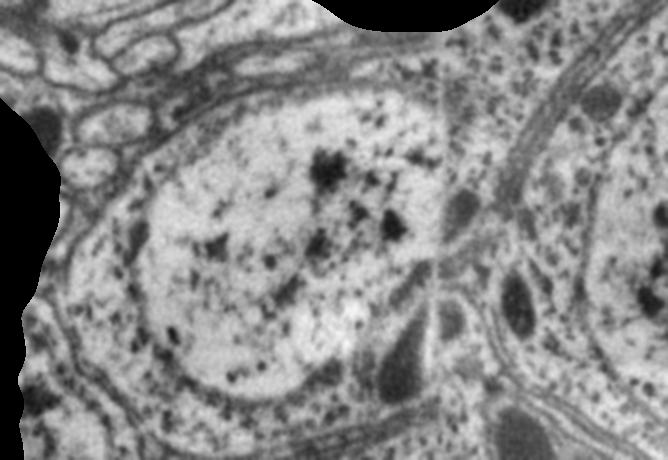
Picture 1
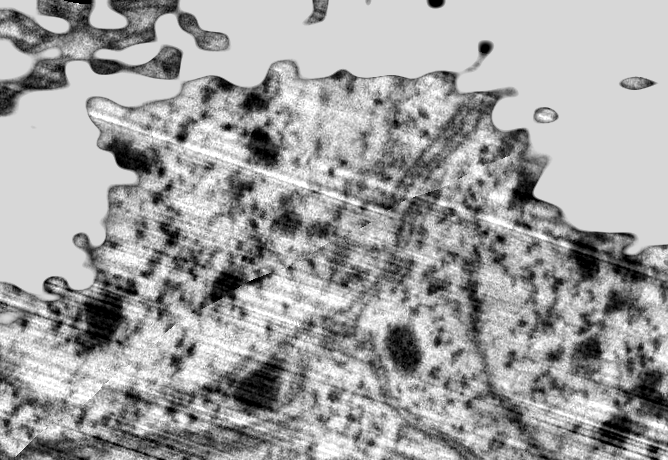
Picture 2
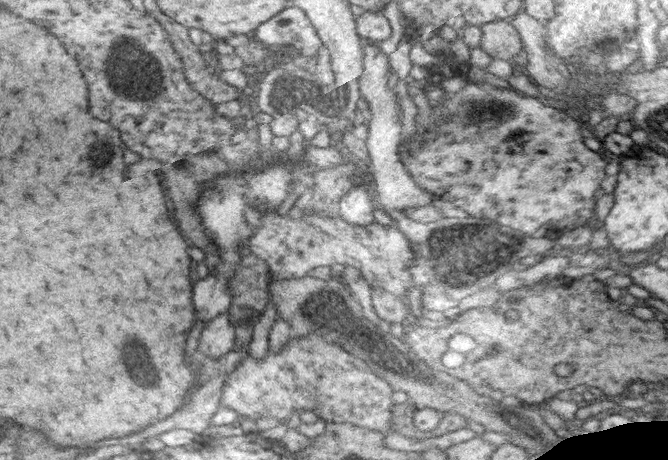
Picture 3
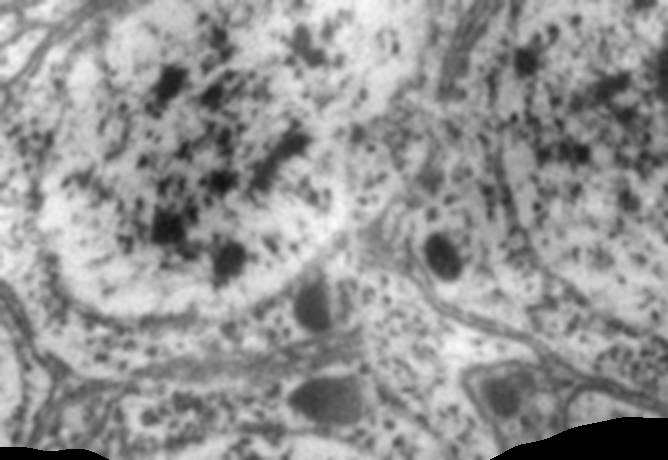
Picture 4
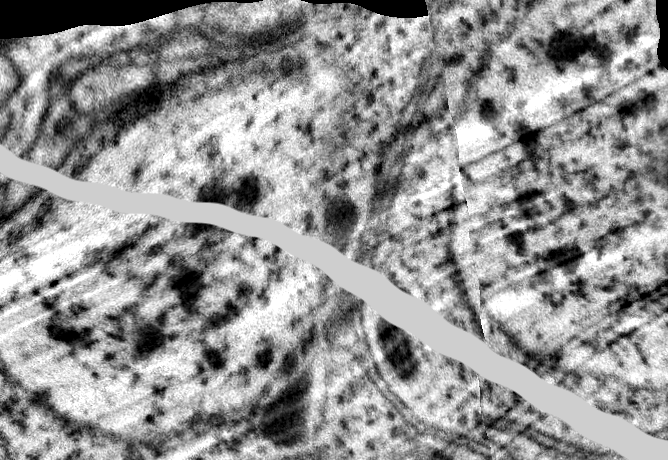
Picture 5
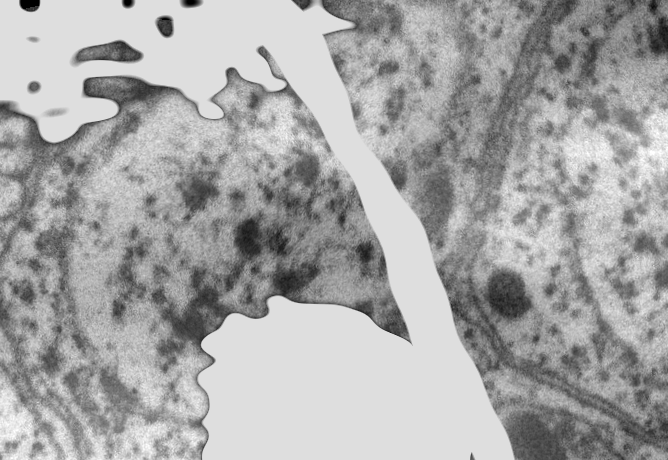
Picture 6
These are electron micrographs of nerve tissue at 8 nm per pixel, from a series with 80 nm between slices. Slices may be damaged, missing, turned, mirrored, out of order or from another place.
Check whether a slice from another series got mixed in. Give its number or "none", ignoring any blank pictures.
3

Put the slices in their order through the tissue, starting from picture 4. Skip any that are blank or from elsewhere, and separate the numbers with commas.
4, 2, 6, 5, 1

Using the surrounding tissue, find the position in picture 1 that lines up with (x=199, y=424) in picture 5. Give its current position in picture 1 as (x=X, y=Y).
(x=315, y=390)

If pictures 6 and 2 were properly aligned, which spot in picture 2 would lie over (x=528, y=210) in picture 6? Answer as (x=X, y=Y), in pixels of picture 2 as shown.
(x=434, y=266)

